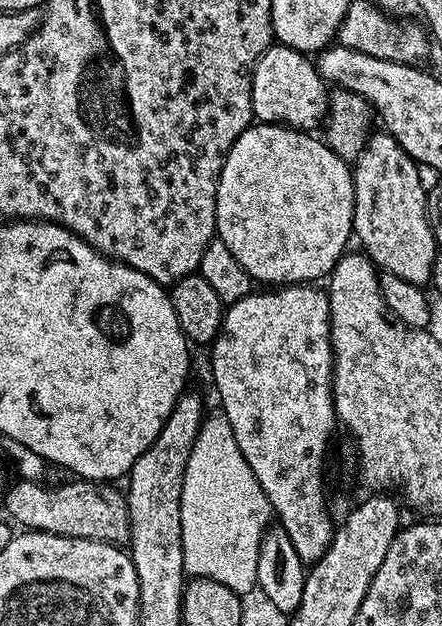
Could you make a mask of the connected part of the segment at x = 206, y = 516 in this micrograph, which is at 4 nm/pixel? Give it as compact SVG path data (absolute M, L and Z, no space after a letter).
M210 411L201 421L183 478L181 525L186 577L214 580L238 594L251 590L257 586L260 542L270 524L267 494L247 466L247 458L239 454L224 412Z

